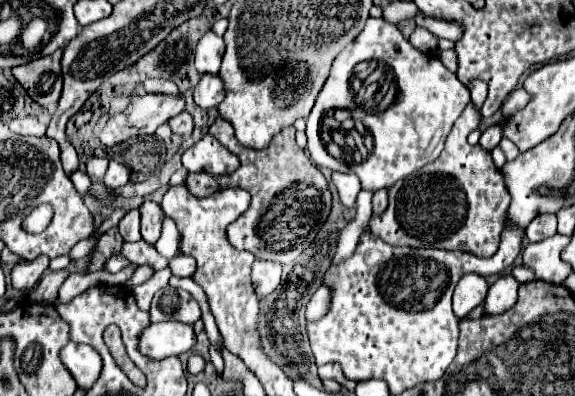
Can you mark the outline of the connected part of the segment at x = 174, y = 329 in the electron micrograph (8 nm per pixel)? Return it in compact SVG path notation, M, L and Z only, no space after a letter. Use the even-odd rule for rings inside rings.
M156 322L144 328L144 334L140 334L138 350L146 358L166 358L166 356L178 356L186 350L190 350L196 342L196 336L188 324L182 322Z

